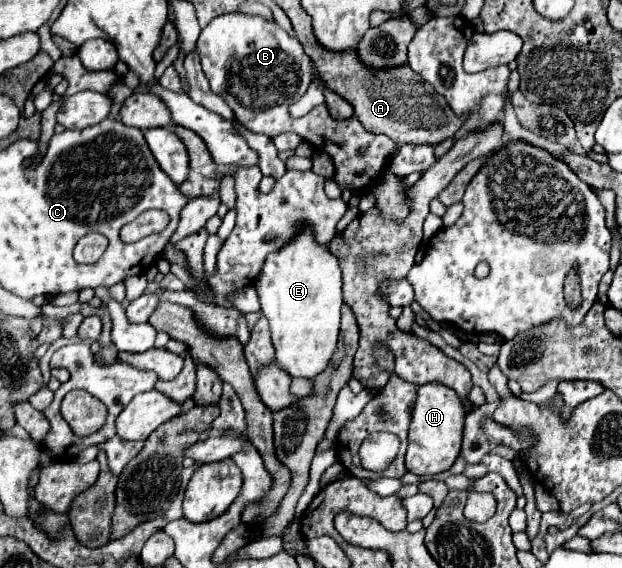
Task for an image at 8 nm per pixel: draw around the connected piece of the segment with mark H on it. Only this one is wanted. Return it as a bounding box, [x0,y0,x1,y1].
[405,384,465,476]

